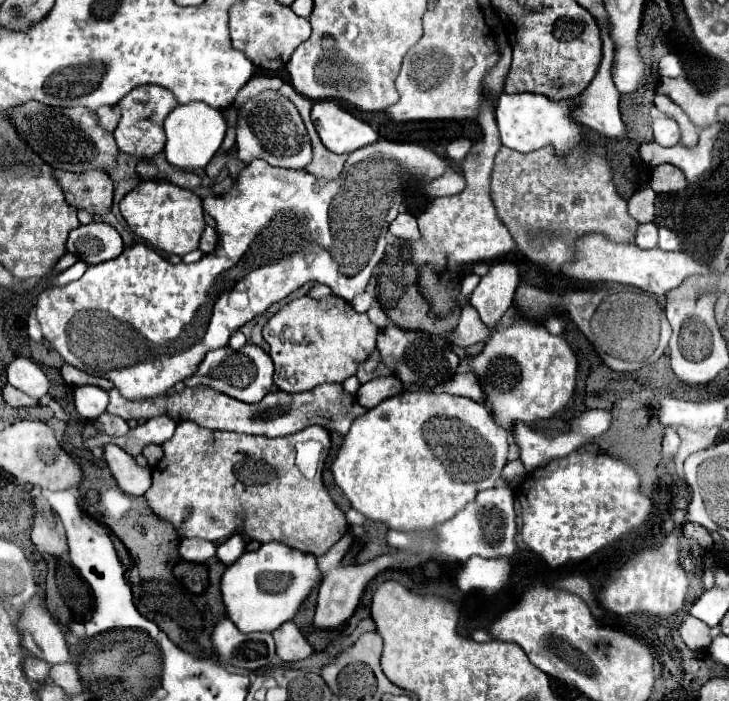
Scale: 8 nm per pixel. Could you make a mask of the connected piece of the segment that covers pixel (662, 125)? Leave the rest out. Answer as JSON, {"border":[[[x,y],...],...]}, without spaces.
{"border":[[[661,117],[653,121],[653,135],[655,143],[661,147],[673,147],[679,143],[679,125],[671,117]]]}

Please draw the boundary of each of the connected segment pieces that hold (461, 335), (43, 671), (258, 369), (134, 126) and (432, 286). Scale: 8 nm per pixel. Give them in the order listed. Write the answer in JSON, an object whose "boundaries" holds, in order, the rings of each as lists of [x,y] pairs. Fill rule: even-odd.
{"boundaries":[[[[467,305],[461,311],[461,319],[459,319],[457,327],[447,333],[447,341],[453,345],[459,345],[459,347],[471,347],[475,343],[485,341],[489,335],[491,335],[491,331],[485,327],[485,323],[481,321],[475,307]]],[[[37,657],[25,659],[25,673],[35,683],[45,683],[49,679],[49,665]]],[[[247,343],[245,347],[233,351],[231,347],[209,351],[209,355],[201,361],[197,375],[185,379],[187,387],[211,387],[219,393],[225,393],[243,403],[259,403],[273,389],[273,361],[271,357],[257,345]]],[[[141,85],[129,91],[121,101],[121,121],[115,129],[115,141],[119,151],[135,155],[137,159],[151,159],[157,153],[163,151],[165,133],[163,133],[163,121],[165,117],[177,107],[177,99],[173,93],[169,93],[165,87],[159,85]]],[[[499,41],[497,51],[499,51],[499,63],[485,77],[485,95],[483,95],[481,111],[477,117],[477,121],[483,129],[483,139],[471,147],[465,163],[461,165],[465,171],[467,187],[459,195],[433,199],[429,203],[429,207],[425,209],[425,213],[421,213],[417,217],[419,231],[421,231],[421,243],[405,241],[405,245],[409,245],[409,249],[413,251],[413,265],[419,271],[421,293],[433,305],[433,315],[447,315],[447,313],[451,313],[453,305],[459,305],[459,287],[455,291],[451,291],[449,285],[459,279],[459,273],[463,273],[463,269],[467,269],[469,265],[481,263],[481,261],[501,259],[501,257],[509,255],[511,251],[515,251],[515,243],[513,243],[509,231],[505,229],[505,225],[497,219],[495,207],[489,199],[489,179],[491,179],[493,159],[501,147],[501,141],[497,135],[495,111],[493,111],[493,105],[487,101],[487,97],[497,97],[501,93],[503,79],[509,71],[509,65],[511,65],[509,43]]]]}

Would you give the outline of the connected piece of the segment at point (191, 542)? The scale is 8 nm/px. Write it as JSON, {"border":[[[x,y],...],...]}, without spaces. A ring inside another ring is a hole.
{"border":[[[183,539],[181,547],[179,547],[179,553],[183,559],[197,561],[197,563],[203,563],[205,559],[215,557],[215,551],[217,551],[215,543],[199,541],[199,539]]]}

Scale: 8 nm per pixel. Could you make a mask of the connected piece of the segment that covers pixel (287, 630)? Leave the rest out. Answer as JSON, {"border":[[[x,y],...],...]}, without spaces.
{"border":[[[293,621],[281,625],[279,631],[273,631],[273,637],[277,643],[277,655],[283,661],[301,661],[313,653],[313,647],[307,643]]]}

